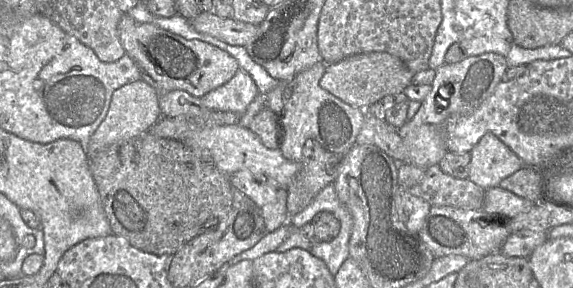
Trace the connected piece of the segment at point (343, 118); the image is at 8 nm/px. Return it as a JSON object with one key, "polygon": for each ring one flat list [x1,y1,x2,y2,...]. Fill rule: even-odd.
{"polygon":[[319,62,265,94,265,105,278,115,283,131,280,150,283,156,298,164,299,170,287,187,286,208,289,218,305,209,327,185,333,184,339,166,356,145,366,119,366,110,349,105,320,87,327,63]]}

